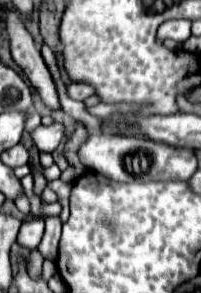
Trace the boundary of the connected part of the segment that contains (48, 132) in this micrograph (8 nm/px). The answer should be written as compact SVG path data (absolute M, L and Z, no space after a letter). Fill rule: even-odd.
M53 123L49 127L37 127L33 133L31 133L35 145L39 151L47 151L47 153L53 153L59 143L63 141L65 137L65 125L63 123Z

